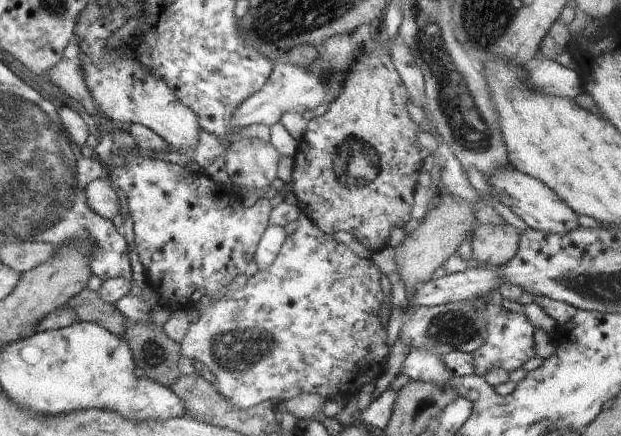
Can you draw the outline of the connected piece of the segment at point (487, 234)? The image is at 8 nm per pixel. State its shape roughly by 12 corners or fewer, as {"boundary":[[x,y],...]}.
{"boundary":[[479,223],[472,255],[485,266],[507,264],[518,250],[513,225]]}

